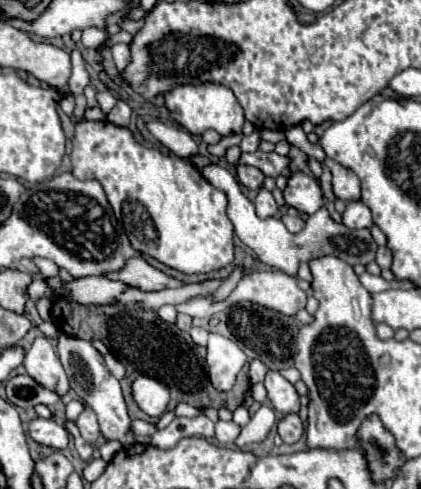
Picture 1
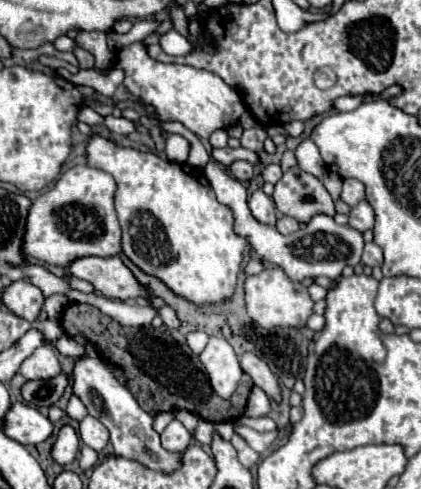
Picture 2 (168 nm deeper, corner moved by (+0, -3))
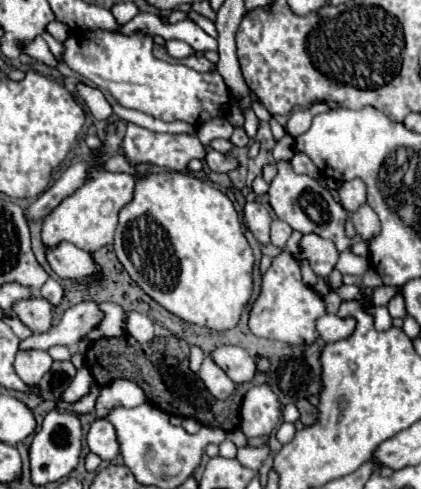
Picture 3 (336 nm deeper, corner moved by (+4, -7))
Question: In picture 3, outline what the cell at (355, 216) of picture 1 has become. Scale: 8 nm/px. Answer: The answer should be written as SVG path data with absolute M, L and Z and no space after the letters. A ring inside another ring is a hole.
M364 204L360 206L354 214L352 214L352 222L354 222L354 228L356 232L362 236L364 242L370 242L372 236L376 236L380 232L380 220L376 216L376 212Z

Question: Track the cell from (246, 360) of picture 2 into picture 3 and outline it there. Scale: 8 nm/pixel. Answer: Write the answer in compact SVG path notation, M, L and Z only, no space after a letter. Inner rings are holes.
M218 346L208 356L232 378L234 384L250 382L256 374L256 362L254 358L240 346Z

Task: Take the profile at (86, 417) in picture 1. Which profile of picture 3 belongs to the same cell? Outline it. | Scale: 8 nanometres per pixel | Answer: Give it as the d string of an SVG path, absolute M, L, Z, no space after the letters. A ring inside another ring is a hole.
M94 420L88 432L88 446L102 460L112 462L120 454L120 444L116 440L116 430L108 420Z

